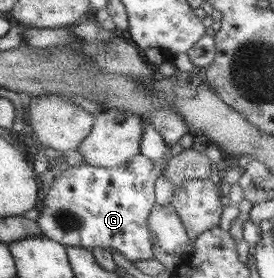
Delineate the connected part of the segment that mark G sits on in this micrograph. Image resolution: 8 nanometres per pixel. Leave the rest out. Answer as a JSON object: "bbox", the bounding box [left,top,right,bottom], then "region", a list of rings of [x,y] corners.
{"bbox":[37,153,161,261],"region":[[[141,153],[120,167],[98,167],[88,164],[72,166],[55,175],[48,193],[42,193],[42,209],[37,219],[46,238],[66,246],[94,251],[98,247],[116,251],[128,261],[149,260],[152,257],[146,217],[155,205],[152,187],[161,174],[158,163]]]}

